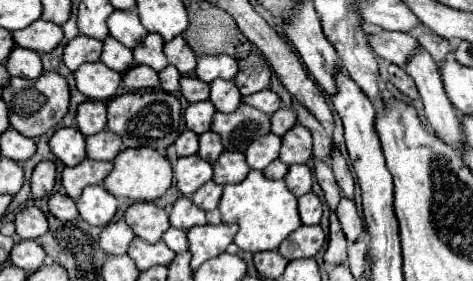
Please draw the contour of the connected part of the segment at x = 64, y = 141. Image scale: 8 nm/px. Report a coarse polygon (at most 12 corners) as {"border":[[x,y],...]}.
{"border":[[58,128],[48,144],[66,166],[86,158],[84,136]]}

